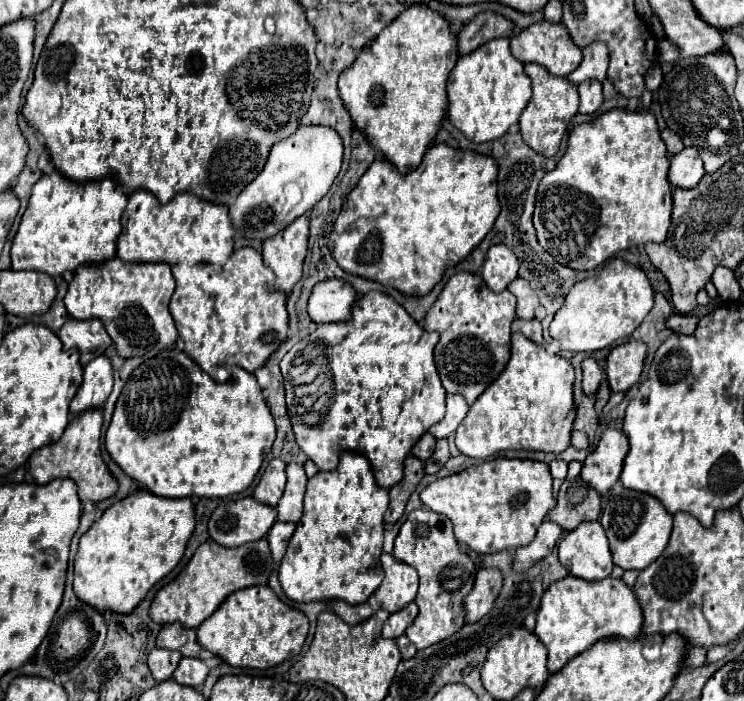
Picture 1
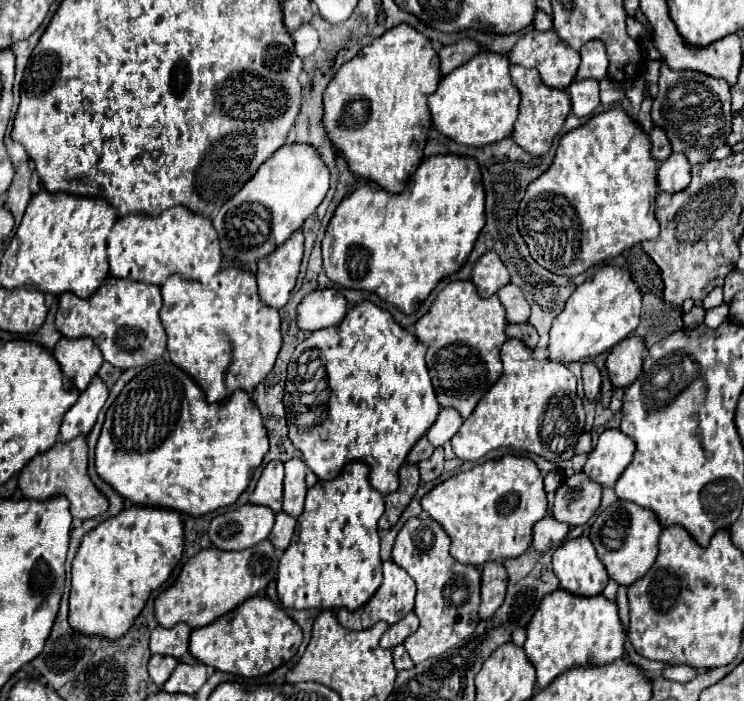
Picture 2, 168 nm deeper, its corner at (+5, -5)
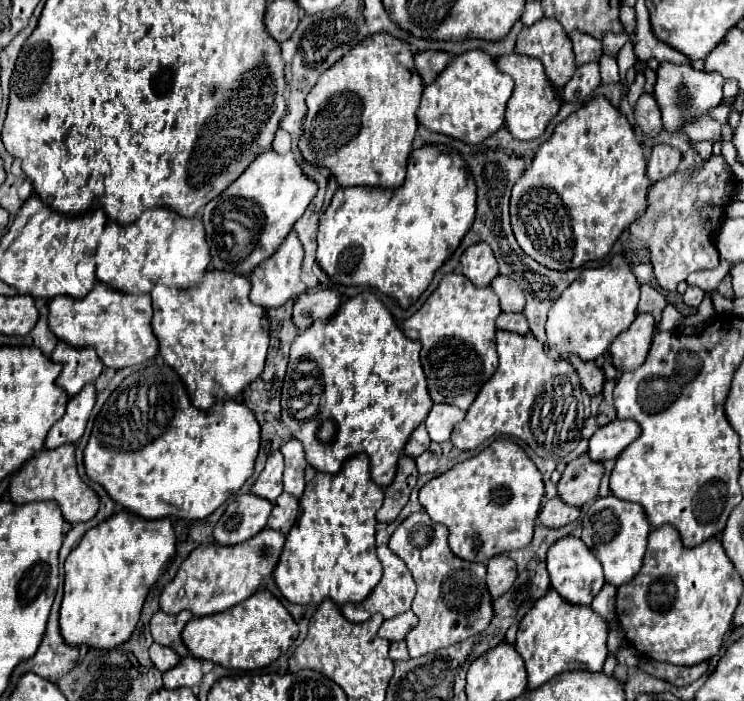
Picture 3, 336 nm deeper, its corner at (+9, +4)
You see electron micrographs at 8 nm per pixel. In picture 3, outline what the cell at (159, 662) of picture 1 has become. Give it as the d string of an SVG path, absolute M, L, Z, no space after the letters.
M152 644L152 646L150 646L150 660L152 660L152 664L154 664L160 672L166 672L166 670L170 670L172 666L178 664L180 656L178 656L172 648L166 648L166 646L160 646L160 644Z

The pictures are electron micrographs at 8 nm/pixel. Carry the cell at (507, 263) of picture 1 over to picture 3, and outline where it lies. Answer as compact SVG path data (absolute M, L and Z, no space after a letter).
M478 242L478 244L470 246L462 254L460 264L462 264L464 276L474 286L488 286L494 280L494 276L498 274L496 256L494 256L490 244L484 244L484 242Z

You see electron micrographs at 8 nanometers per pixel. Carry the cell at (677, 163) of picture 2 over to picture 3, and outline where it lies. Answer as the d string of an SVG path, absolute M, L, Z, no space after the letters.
M656 144L648 160L648 178L652 182L668 178L678 170L678 164L680 164L680 152L676 148L668 144Z

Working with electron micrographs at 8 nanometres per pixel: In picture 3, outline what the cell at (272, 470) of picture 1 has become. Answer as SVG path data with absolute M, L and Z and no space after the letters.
M276 450L268 456L266 468L262 470L262 474L256 478L256 482L252 484L252 494L262 496L270 502L276 502L276 498L282 494L282 470L284 470L284 458L282 454Z

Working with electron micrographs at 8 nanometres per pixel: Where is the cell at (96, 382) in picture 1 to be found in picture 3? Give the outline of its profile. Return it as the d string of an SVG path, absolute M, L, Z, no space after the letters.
M86 384L76 396L70 398L66 414L50 428L46 436L46 448L58 448L66 442L78 442L84 434L88 416L96 402L96 388L94 384Z

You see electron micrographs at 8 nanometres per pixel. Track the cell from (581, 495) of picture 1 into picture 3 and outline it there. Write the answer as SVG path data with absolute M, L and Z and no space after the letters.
M588 454L568 462L558 486L558 496L564 504L582 508L588 502L594 502L598 496L600 480L604 476L604 466L600 462L592 462Z

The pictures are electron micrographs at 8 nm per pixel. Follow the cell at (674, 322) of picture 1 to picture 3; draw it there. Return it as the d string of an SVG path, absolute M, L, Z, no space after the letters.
M688 286L688 290L684 292L684 304L686 306L692 306L692 308L698 308L700 302L704 298L704 292L700 288L694 288L694 286Z

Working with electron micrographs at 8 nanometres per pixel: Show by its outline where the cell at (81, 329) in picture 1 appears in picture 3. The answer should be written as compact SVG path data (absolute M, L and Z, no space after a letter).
M58 342L50 358L62 364L58 384L68 392L68 396L78 394L84 384L94 382L104 368L104 364L100 364L100 358L92 346L76 348L76 346Z

